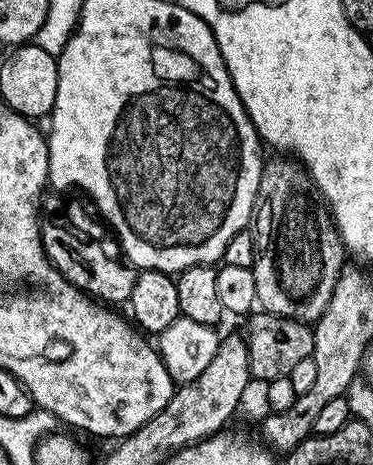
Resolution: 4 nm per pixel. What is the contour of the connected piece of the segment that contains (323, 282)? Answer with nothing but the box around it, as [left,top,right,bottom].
[252,155,347,323]

